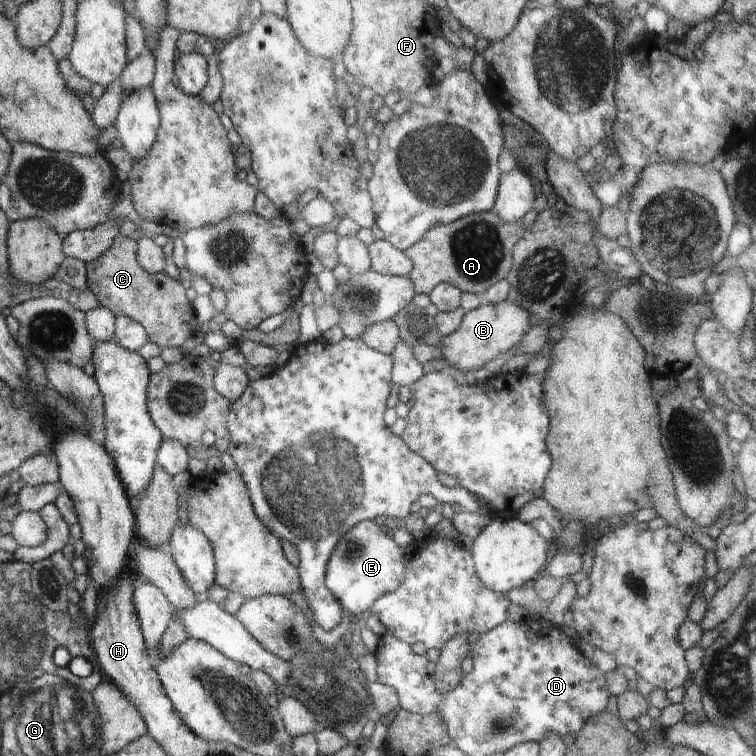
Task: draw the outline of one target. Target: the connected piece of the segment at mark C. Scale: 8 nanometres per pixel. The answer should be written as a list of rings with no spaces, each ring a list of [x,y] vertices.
[[[122,236],[114,237],[113,246],[86,265],[86,284],[98,299],[98,304],[106,307],[117,317],[126,315],[141,324],[150,342],[160,349],[167,346],[178,348],[192,334],[199,330],[198,318],[181,282],[167,273],[147,273],[135,258],[136,241]]]

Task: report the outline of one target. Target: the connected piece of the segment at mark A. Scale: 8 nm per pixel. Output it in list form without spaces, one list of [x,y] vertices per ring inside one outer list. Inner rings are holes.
[[[492,211],[466,215],[448,226],[430,228],[422,237],[405,250],[414,268],[408,278],[416,294],[430,294],[440,283],[457,286],[462,293],[484,296],[496,282],[506,279],[513,263],[513,248],[524,235],[526,226],[521,222],[506,224]]]

